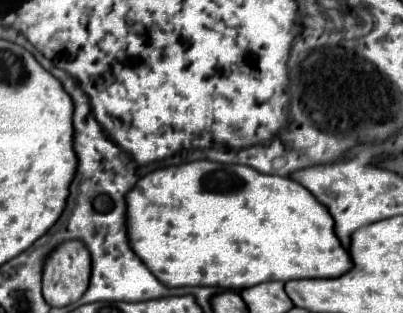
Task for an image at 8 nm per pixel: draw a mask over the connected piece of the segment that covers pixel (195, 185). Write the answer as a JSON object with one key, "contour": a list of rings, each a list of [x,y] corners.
{"contour":[[[192,161],[192,163],[182,163],[182,165],[172,165],[172,167],[162,167],[156,169],[134,185],[134,189],[128,191],[126,195],[126,229],[128,229],[128,243],[130,249],[144,261],[144,265],[154,273],[154,277],[166,285],[166,287],[192,287],[192,285],[208,285],[208,287],[218,287],[218,289],[234,289],[242,291],[246,287],[264,283],[264,281],[292,281],[292,279],[310,279],[310,277],[340,277],[342,273],[352,269],[352,259],[346,249],[342,249],[338,237],[334,235],[334,221],[332,215],[322,207],[322,203],[316,203],[312,199],[310,191],[306,191],[300,183],[294,183],[290,177],[280,177],[280,175],[262,175],[254,171],[252,167],[242,167],[242,165],[222,165],[216,161]]]}

